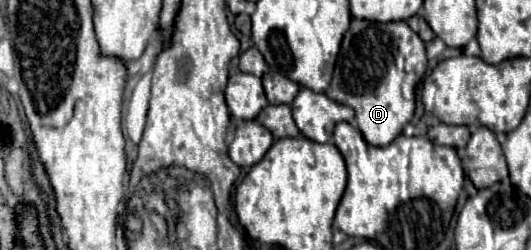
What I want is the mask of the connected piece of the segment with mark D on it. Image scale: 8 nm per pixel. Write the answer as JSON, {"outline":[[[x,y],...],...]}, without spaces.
{"outline":[[[353,18],[339,54],[341,58],[337,58],[335,74],[325,94],[355,110],[357,126],[369,144],[391,144],[403,132],[403,126],[411,122],[415,112],[415,87],[427,70],[423,40],[411,30],[407,21],[377,24]]]}

